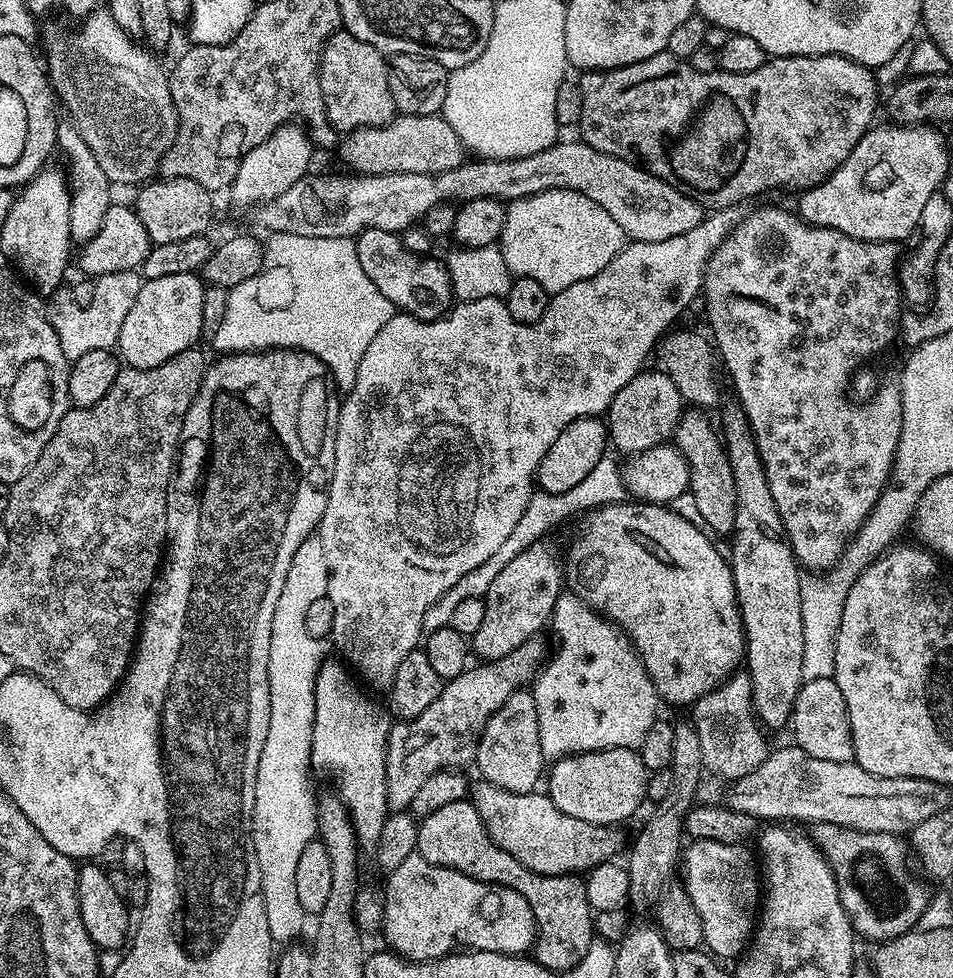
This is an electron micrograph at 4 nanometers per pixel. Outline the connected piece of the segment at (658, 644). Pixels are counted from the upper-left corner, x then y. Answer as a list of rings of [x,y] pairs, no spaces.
[[[625,502],[616,504],[603,504],[591,513],[592,516],[584,524],[584,532],[576,536],[576,541],[568,548],[566,556],[566,576],[577,596],[583,598],[590,607],[600,613],[605,620],[612,621],[631,642],[633,648],[640,655],[641,662],[646,666],[650,678],[656,687],[657,697],[668,704],[685,704],[691,706],[698,698],[702,698],[717,684],[728,679],[741,667],[744,655],[744,627],[740,618],[740,607],[736,604],[736,587],[732,577],[731,563],[711,544],[709,533],[699,523],[687,520],[671,507],[662,504],[646,504],[643,502]]]

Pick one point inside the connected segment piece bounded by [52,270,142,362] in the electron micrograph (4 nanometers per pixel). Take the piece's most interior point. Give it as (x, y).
(96, 327)

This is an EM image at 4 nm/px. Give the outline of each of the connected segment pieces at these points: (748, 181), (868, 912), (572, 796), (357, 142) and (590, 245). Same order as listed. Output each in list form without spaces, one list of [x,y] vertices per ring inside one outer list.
[[[667,50],[654,54],[654,58],[646,58],[642,62],[634,62],[630,66],[610,68],[607,70],[588,70],[579,77],[578,83],[582,98],[582,112],[578,123],[579,139],[583,143],[594,146],[594,150],[602,150],[606,154],[614,154],[631,164],[638,164],[647,172],[661,176],[667,184],[674,186],[690,199],[698,201],[709,209],[731,208],[743,205],[743,200],[760,196],[771,188],[788,188],[797,184],[797,189],[810,188],[831,176],[840,161],[854,150],[854,146],[873,127],[876,116],[876,90],[878,83],[873,69],[864,64],[854,62],[845,56],[774,56],[765,59],[762,66],[750,70],[748,74],[733,72],[699,72],[694,70],[687,60],[672,56]]]
[[[813,824],[810,839],[826,859],[838,886],[838,898],[857,937],[883,942],[913,931],[928,908],[928,892],[904,865],[906,844],[895,832],[863,832],[833,824]]]
[[[607,748],[606,750],[598,750],[597,752],[578,752],[570,756],[561,756],[547,769],[546,784],[548,780],[548,788],[546,794],[554,802],[554,806],[558,806],[558,810],[562,810],[562,814],[570,814],[570,818],[578,818],[582,822],[590,822],[591,824],[602,824],[605,826],[623,825],[623,820],[628,820],[640,808],[640,803],[645,803],[648,795],[648,777],[650,773],[646,765],[642,762],[639,751],[634,748]]]
[[[397,114],[389,124],[378,127],[360,128],[347,133],[339,143],[338,153],[351,171],[365,176],[378,174],[438,174],[446,170],[454,170],[465,163],[466,149],[464,143],[454,134],[454,126],[444,120],[443,115],[406,116]]]
[[[550,188],[505,207],[498,247],[513,277],[532,278],[555,294],[606,270],[625,243],[622,226],[598,202],[590,202],[586,194],[572,189]]]

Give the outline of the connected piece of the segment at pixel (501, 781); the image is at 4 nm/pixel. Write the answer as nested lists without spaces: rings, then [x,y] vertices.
[[[521,690],[510,694],[498,710],[486,722],[480,735],[474,768],[480,771],[479,779],[507,792],[526,794],[537,791],[539,782],[546,772],[546,757],[538,742],[538,708],[534,706],[531,691]]]

